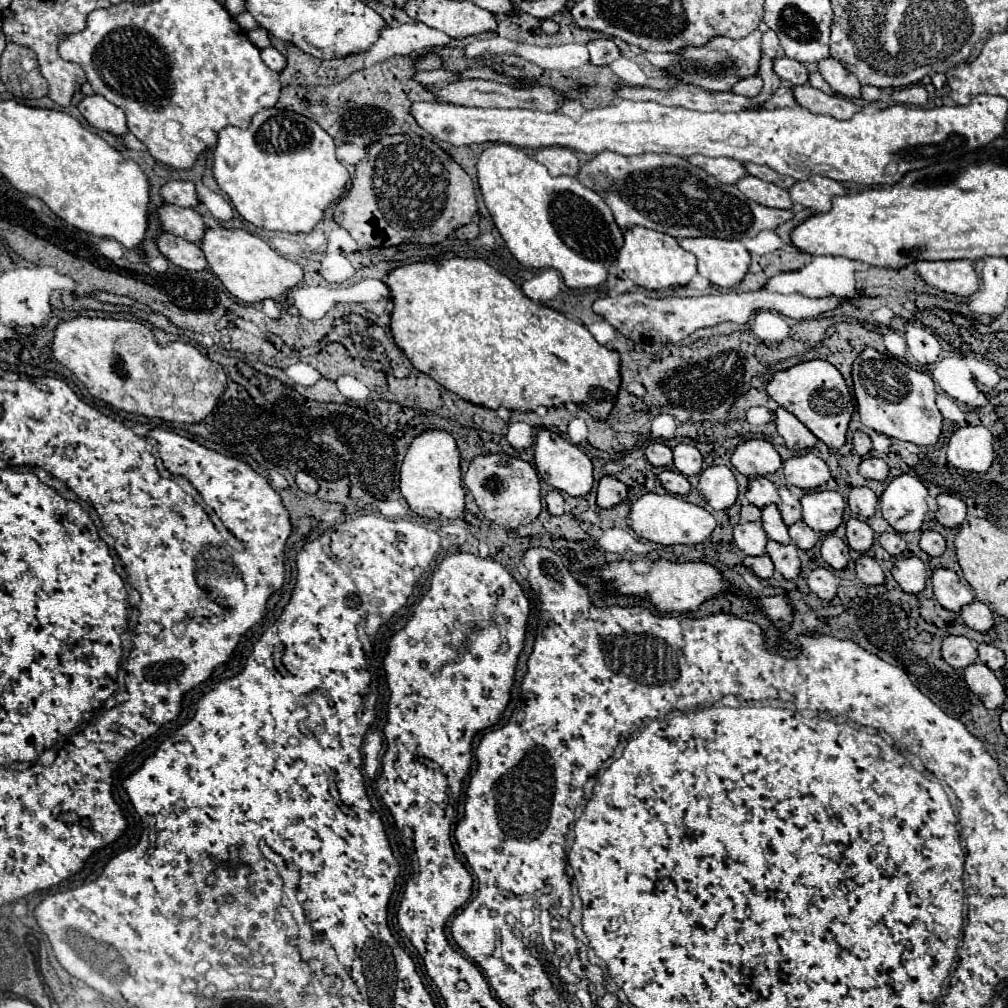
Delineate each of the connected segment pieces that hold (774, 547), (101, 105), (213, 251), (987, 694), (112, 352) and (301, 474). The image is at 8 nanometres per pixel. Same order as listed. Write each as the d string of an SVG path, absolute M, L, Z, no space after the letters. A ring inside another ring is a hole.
M769 540L767 542L767 554L773 560L775 570L781 572L787 580L799 576L801 562L799 562L799 552L797 552L795 544L779 544L775 540Z
M99 94L93 96L85 96L79 104L77 104L79 112L83 114L83 118L95 126L97 130L103 132L111 132L115 136L121 136L127 132L127 124L125 124L125 114L121 108L117 108L115 104L111 104L109 100L105 100Z
M207 228L199 244L207 258L207 268L223 282L223 286L241 302L255 304L265 298L285 300L289 288L293 288L301 278L303 270L291 260L279 256L265 240L253 236L245 230L227 228Z
M981 660L967 666L963 670L963 676L965 676L965 682L971 688L971 692L975 696L979 696L979 700L985 704L985 708L993 708L993 710L1001 708L1001 704L1005 700L1005 688Z
M71 318L55 328L51 352L95 398L113 408L167 422L201 422L227 388L227 376L219 362L209 360L199 348L183 340L161 346L145 324L133 320Z
M299 470L299 472L295 474L295 482L297 482L297 488L303 490L305 494L309 494L309 496L315 496L317 490L319 490L317 480L315 480L307 470Z

